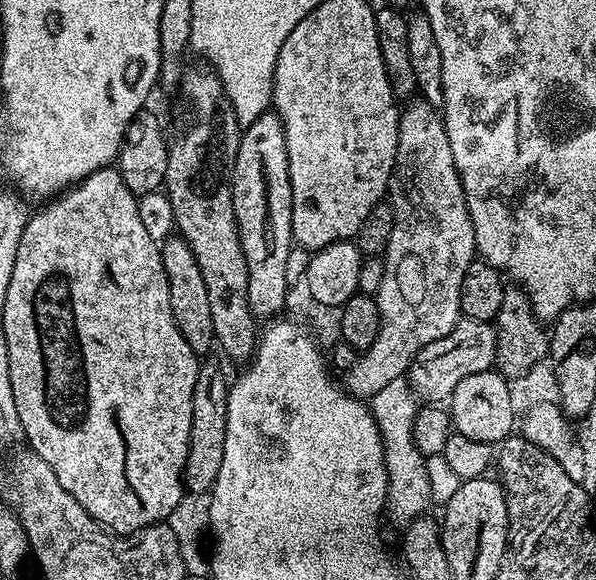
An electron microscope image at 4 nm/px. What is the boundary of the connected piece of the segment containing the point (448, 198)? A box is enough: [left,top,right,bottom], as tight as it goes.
[344,97,476,401]

